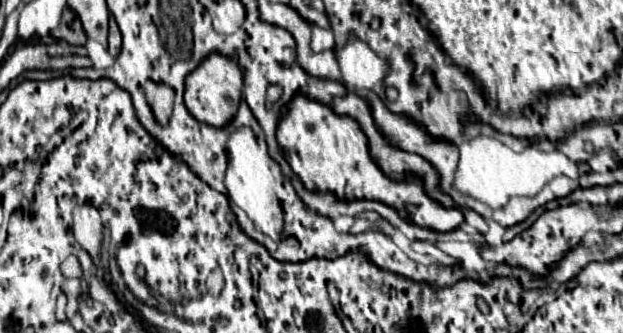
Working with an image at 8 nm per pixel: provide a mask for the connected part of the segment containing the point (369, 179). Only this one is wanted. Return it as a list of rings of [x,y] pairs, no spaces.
[[[296,92],[286,104],[286,114],[282,114],[278,122],[276,138],[286,162],[308,190],[334,192],[338,198],[346,200],[380,200],[396,208],[404,220],[438,232],[454,230],[464,222],[464,216],[458,208],[444,208],[424,192],[422,178],[406,176],[404,180],[392,182],[392,178],[388,178],[380,166],[372,162],[372,156],[368,154],[368,140],[364,138],[358,122],[332,114],[328,106],[322,102],[312,102],[312,98],[304,98],[300,92]]]

